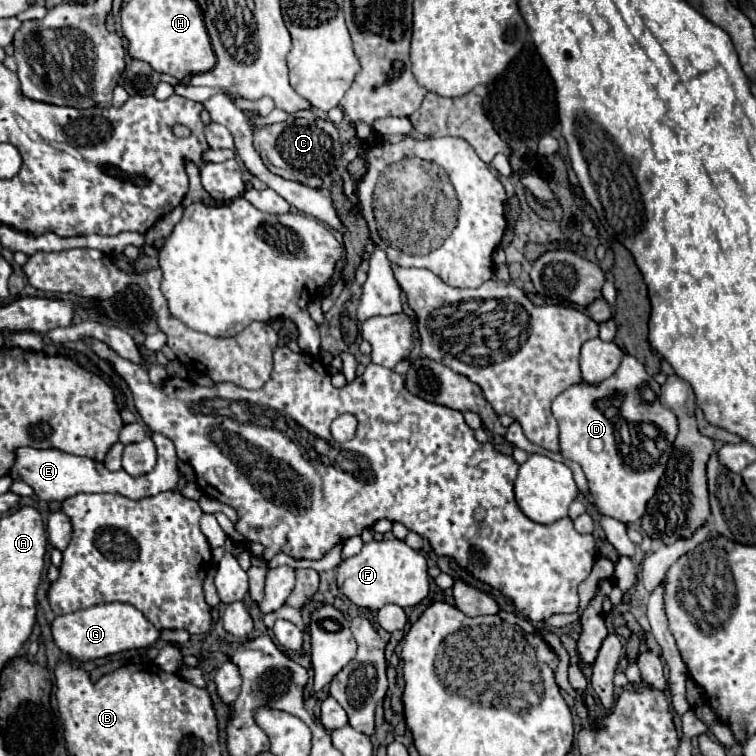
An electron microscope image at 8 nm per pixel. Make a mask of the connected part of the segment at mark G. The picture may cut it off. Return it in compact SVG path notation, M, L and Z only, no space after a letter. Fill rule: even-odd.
M121 602L97 604L85 610L57 616L51 622L51 634L55 646L65 656L75 658L77 662L89 662L95 658L103 658L133 648L149 648L159 638L159 630L155 630L155 626L151 626L151 622L147 622L147 618L139 614L139 610L135 610L131 604L121 604Z

